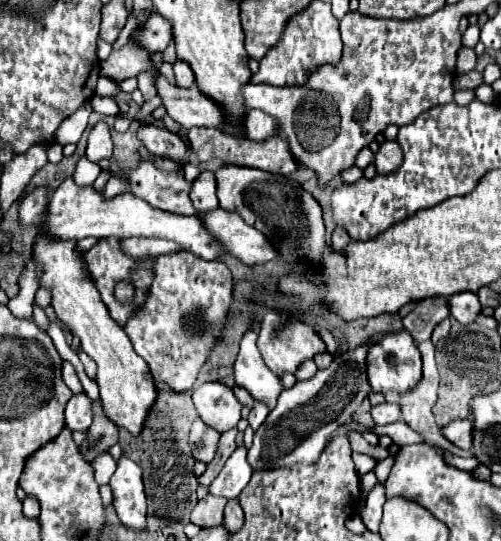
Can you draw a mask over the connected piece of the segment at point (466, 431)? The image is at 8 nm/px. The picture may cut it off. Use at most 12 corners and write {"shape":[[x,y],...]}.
{"shape":[[453,420],[441,434],[461,450],[471,450],[471,420]]}

